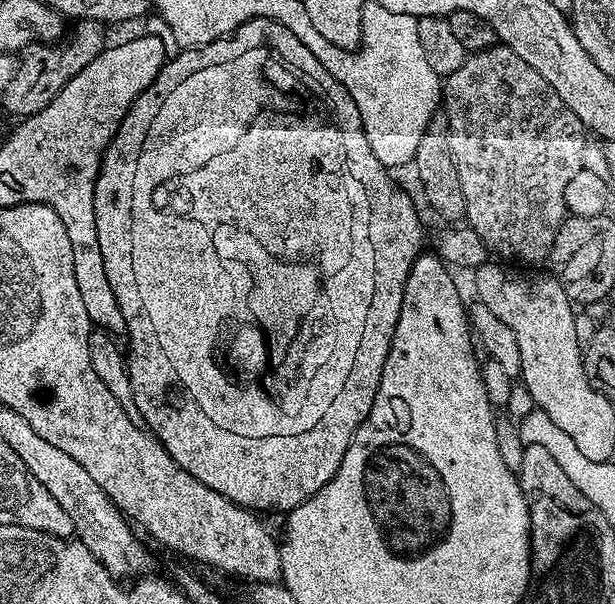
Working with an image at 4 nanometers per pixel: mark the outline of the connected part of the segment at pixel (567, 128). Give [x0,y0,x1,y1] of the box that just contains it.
[443,45,587,265]

